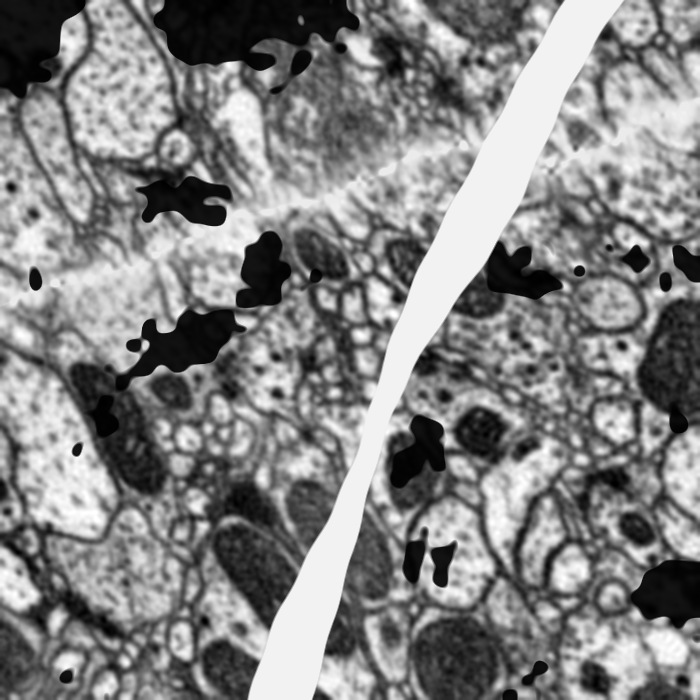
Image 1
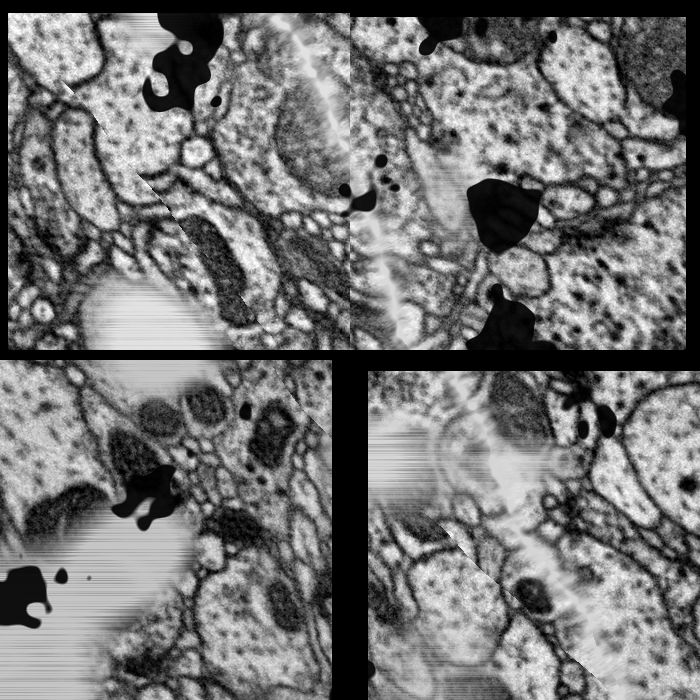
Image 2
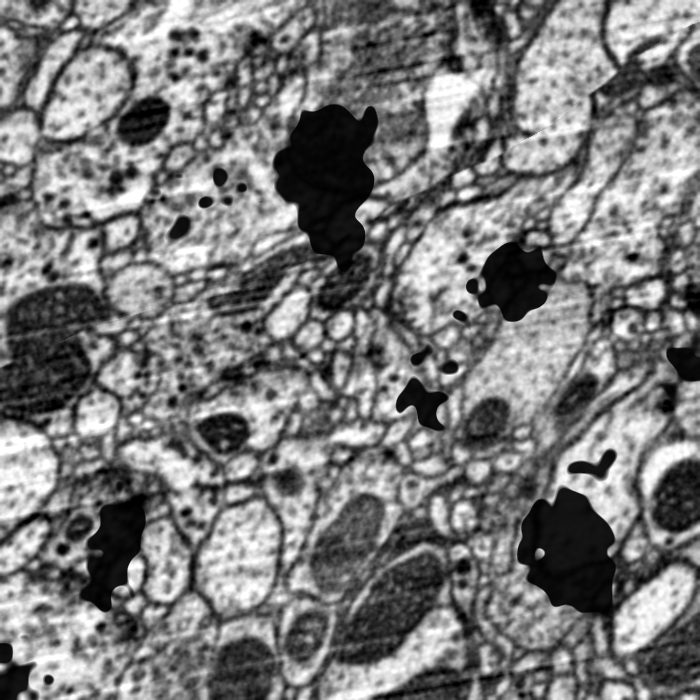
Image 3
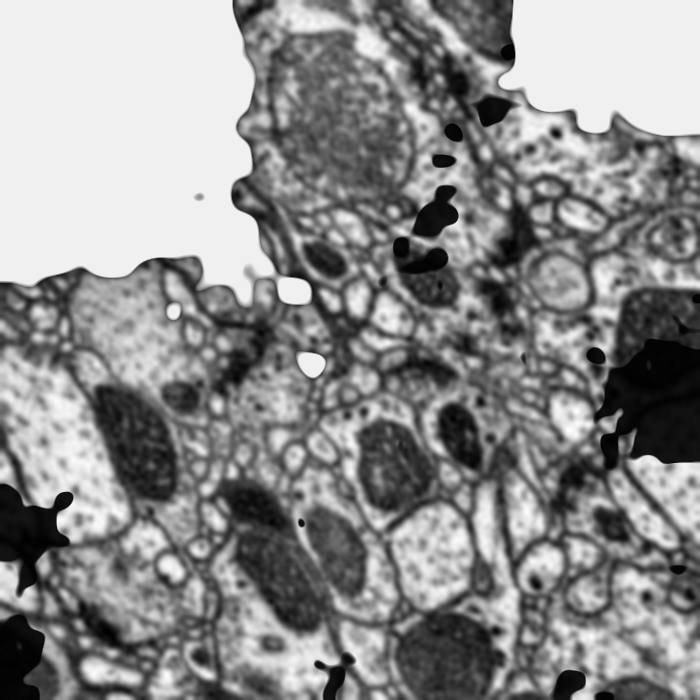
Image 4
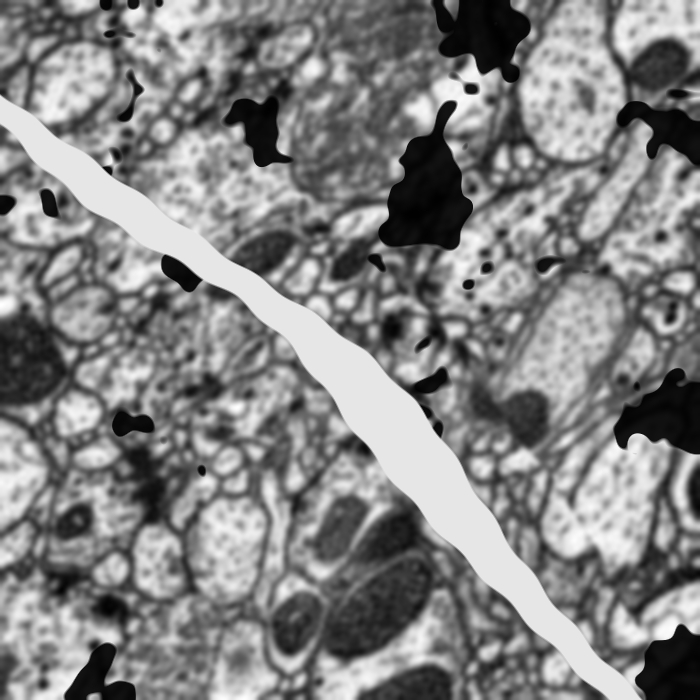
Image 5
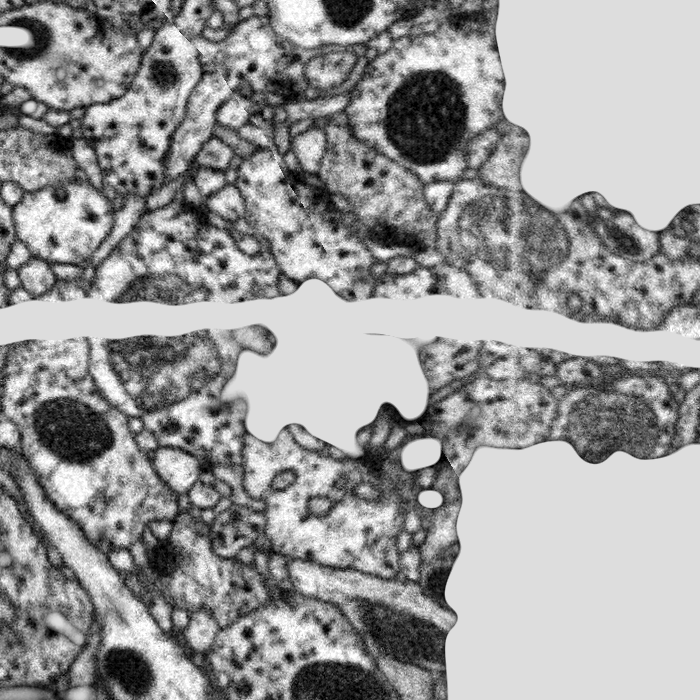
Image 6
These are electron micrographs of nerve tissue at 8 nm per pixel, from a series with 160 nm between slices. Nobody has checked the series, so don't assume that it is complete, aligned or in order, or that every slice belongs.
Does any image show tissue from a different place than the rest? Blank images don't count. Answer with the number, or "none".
6

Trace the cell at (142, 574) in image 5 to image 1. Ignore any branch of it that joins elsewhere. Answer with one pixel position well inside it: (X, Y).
(546, 533)

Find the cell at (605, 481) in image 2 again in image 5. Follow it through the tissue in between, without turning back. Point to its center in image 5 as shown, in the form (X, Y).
(12, 548)

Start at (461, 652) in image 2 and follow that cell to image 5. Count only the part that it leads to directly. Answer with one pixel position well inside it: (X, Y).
(223, 545)

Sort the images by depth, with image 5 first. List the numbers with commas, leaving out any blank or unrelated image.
5, 3, 1, 4, 2

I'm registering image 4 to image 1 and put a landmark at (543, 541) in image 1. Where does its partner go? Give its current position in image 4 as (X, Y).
(523, 538)

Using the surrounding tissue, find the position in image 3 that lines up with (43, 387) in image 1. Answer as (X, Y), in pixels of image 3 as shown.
(620, 408)

